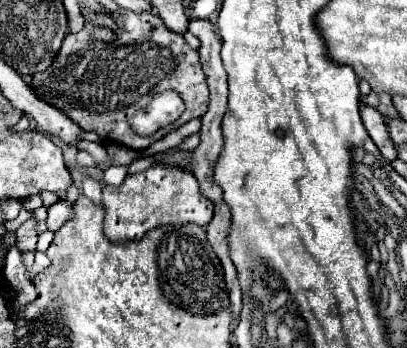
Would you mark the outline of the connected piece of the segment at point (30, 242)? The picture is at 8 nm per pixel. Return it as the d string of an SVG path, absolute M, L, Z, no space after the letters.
M30 218L16 230L16 246L20 252L30 252L30 250L36 250L36 240L38 240L36 220Z

